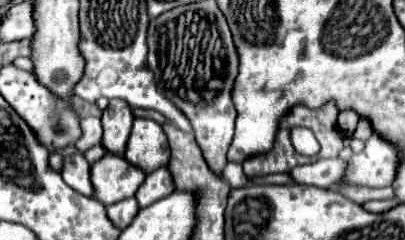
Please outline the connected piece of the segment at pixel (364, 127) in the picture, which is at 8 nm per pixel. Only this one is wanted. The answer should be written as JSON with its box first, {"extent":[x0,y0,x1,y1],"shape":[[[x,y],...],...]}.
{"extent":[353,116,373,140],"shape":[[[367,116],[359,118],[359,124],[357,124],[353,136],[355,136],[355,138],[361,138],[361,140],[367,140],[371,134],[373,134],[373,124],[371,124],[371,120],[369,120]]]}

